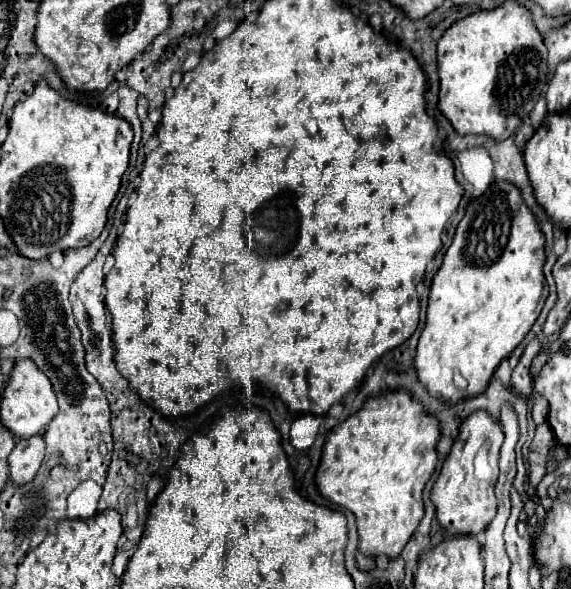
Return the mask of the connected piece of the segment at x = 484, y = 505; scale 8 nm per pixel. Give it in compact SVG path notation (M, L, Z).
M486 410L472 412L462 424L454 446L450 448L440 476L432 488L432 500L436 506L438 522L446 528L448 536L478 534L488 526L496 514L494 486L500 474L500 448L504 442L504 430Z

